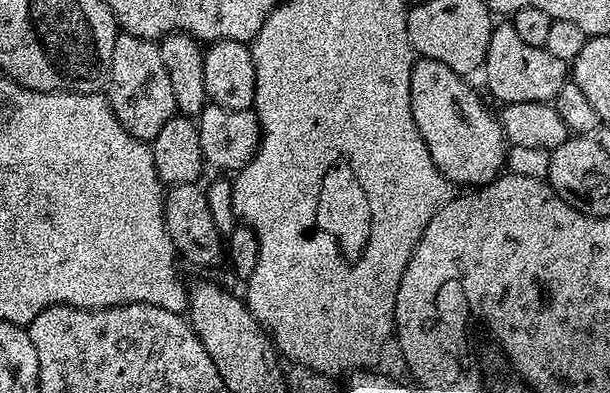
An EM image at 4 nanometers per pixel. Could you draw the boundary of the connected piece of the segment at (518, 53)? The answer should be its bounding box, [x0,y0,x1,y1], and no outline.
[485,21,568,105]

